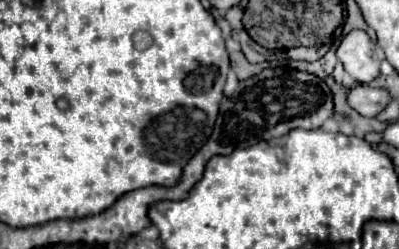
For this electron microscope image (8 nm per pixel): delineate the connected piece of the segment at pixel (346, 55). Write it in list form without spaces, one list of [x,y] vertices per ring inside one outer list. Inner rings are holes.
[[[353,29],[343,37],[337,57],[343,61],[345,71],[351,73],[359,83],[373,81],[379,75],[379,65],[383,59],[377,41],[373,41],[363,29]]]

